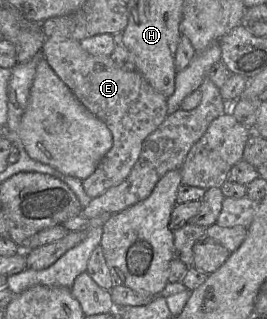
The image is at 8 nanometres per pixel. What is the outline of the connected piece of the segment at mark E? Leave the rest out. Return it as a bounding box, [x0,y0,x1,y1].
[42,37,168,198]

